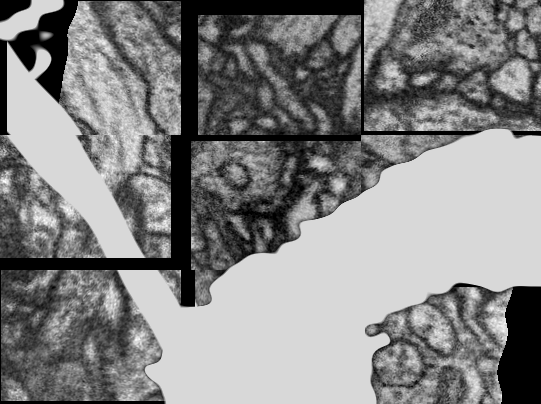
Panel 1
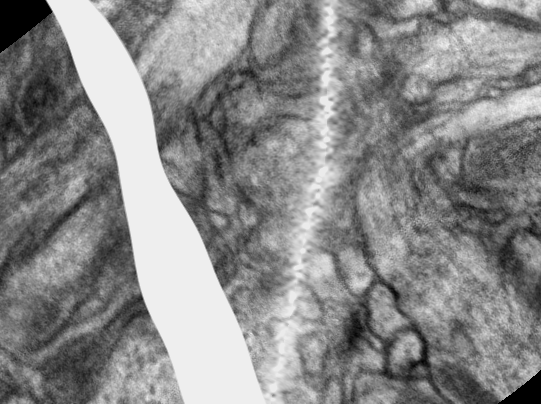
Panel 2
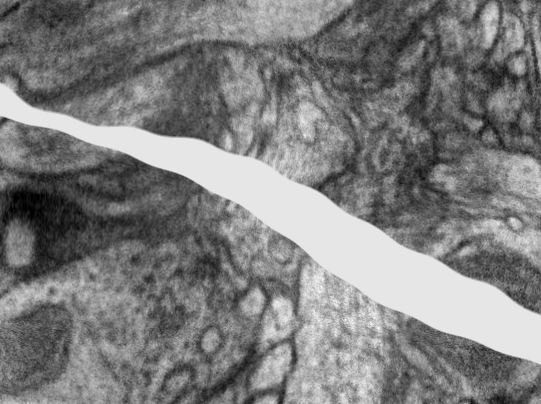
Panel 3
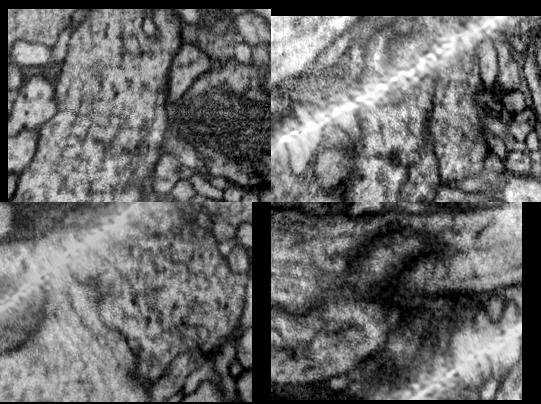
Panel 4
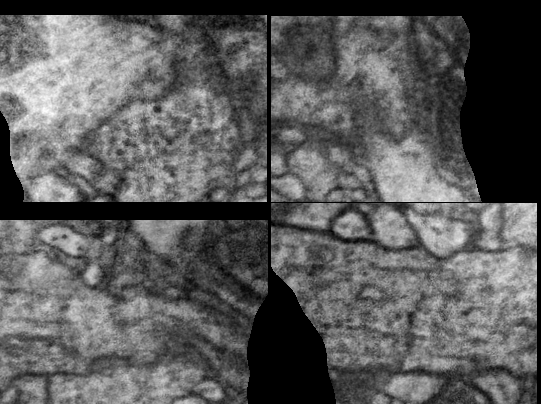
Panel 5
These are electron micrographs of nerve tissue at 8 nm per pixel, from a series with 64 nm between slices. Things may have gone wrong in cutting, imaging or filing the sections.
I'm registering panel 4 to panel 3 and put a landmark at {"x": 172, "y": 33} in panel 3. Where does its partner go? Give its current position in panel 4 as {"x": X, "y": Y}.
{"x": 394, "y": 280}

